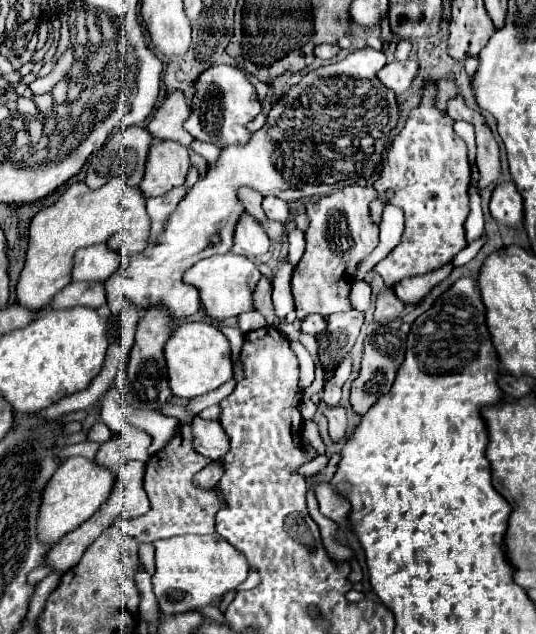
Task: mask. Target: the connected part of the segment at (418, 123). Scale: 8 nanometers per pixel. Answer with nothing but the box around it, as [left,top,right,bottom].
[371,82,469,288]

